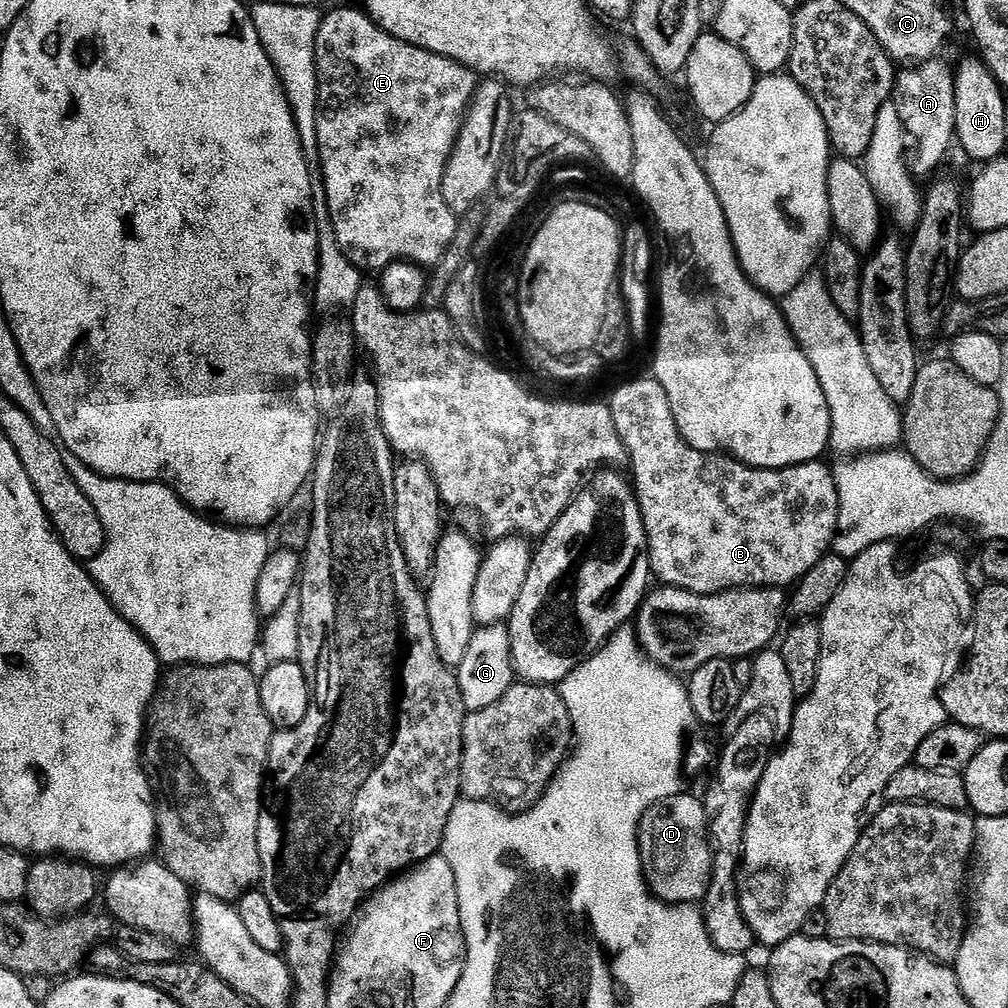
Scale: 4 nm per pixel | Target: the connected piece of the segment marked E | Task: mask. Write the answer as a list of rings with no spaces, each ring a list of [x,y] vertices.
[[[336,8],[329,16],[325,15],[320,21],[318,38],[316,39],[316,77],[318,78],[318,118],[316,119],[316,141],[318,150],[315,155],[320,159],[320,172],[324,175],[324,200],[328,203],[326,214],[332,219],[334,234],[342,254],[351,264],[361,270],[376,268],[383,270],[392,264],[407,262],[413,266],[435,266],[446,254],[450,242],[458,231],[457,213],[446,206],[446,198],[442,194],[442,178],[452,157],[452,147],[460,136],[460,126],[464,122],[473,96],[478,87],[477,73],[457,60],[434,54],[425,48],[402,42],[394,38],[368,15],[367,11],[356,8]]]

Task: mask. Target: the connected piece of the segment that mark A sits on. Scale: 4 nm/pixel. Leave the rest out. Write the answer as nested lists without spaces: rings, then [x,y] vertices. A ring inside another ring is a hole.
[[[933,58],[916,66],[913,72],[901,71],[896,78],[894,103],[898,110],[900,124],[909,137],[916,139],[916,161],[910,168],[917,177],[931,177],[936,167],[944,160],[944,155],[954,148],[956,140],[956,81],[953,69],[939,64]]]

